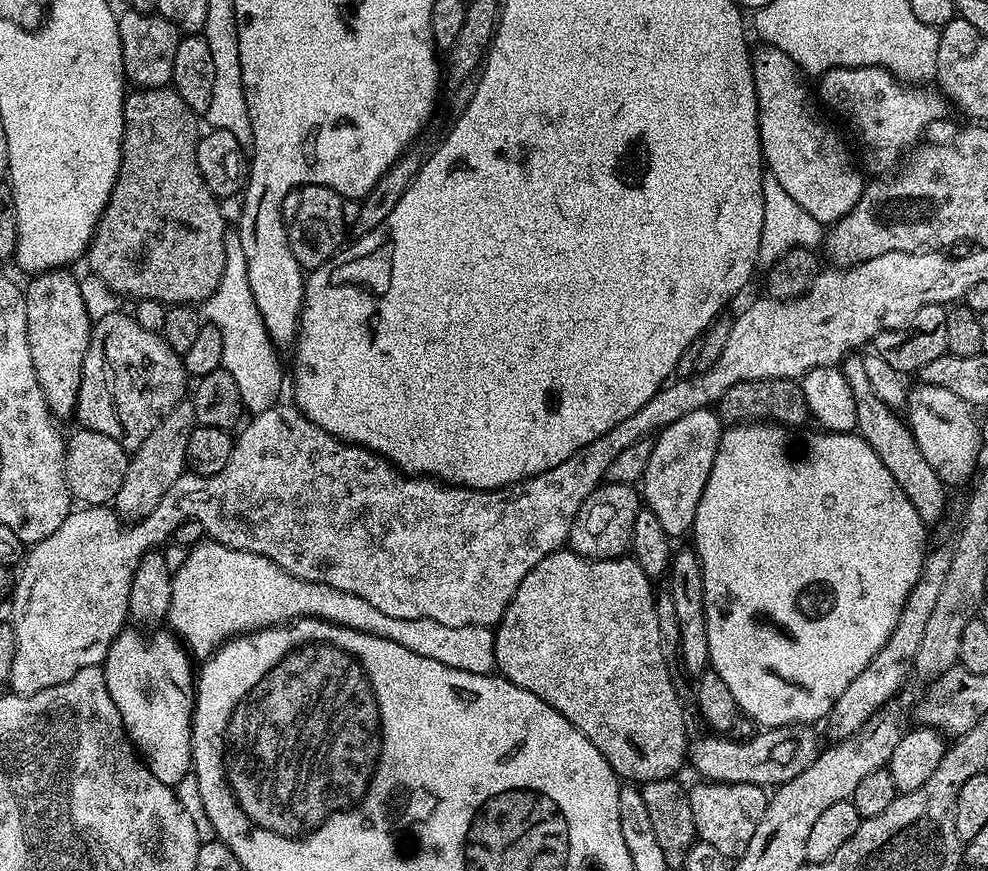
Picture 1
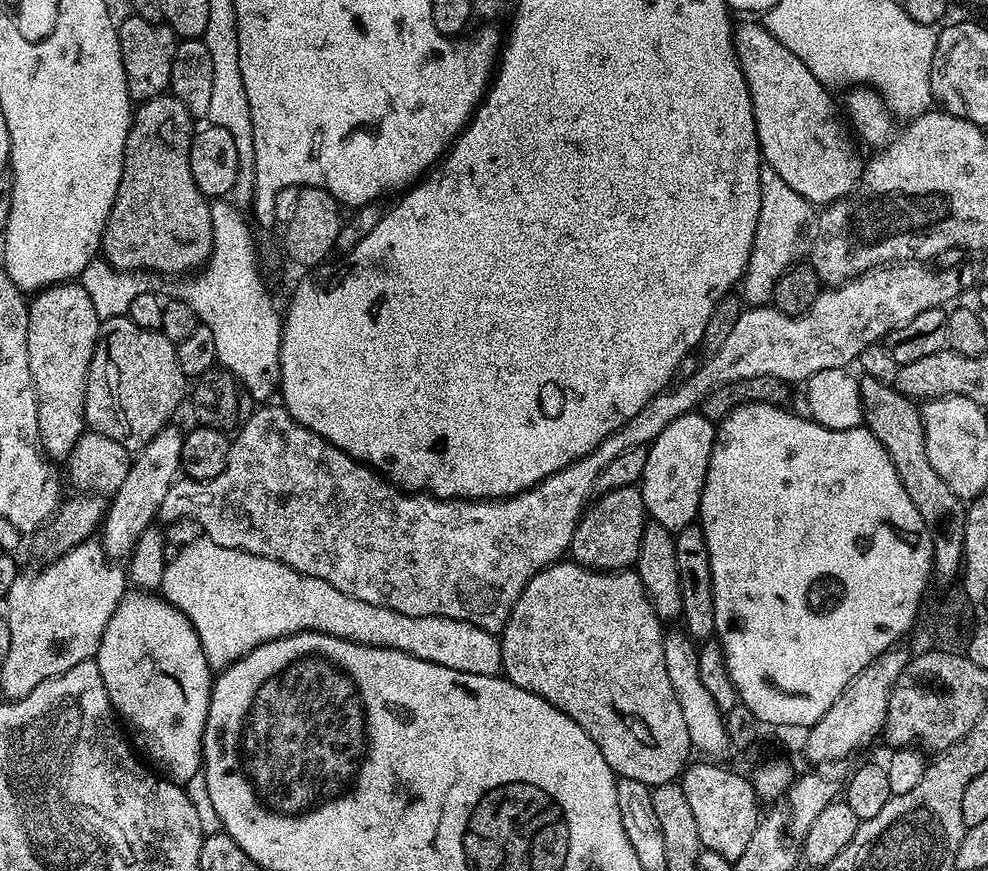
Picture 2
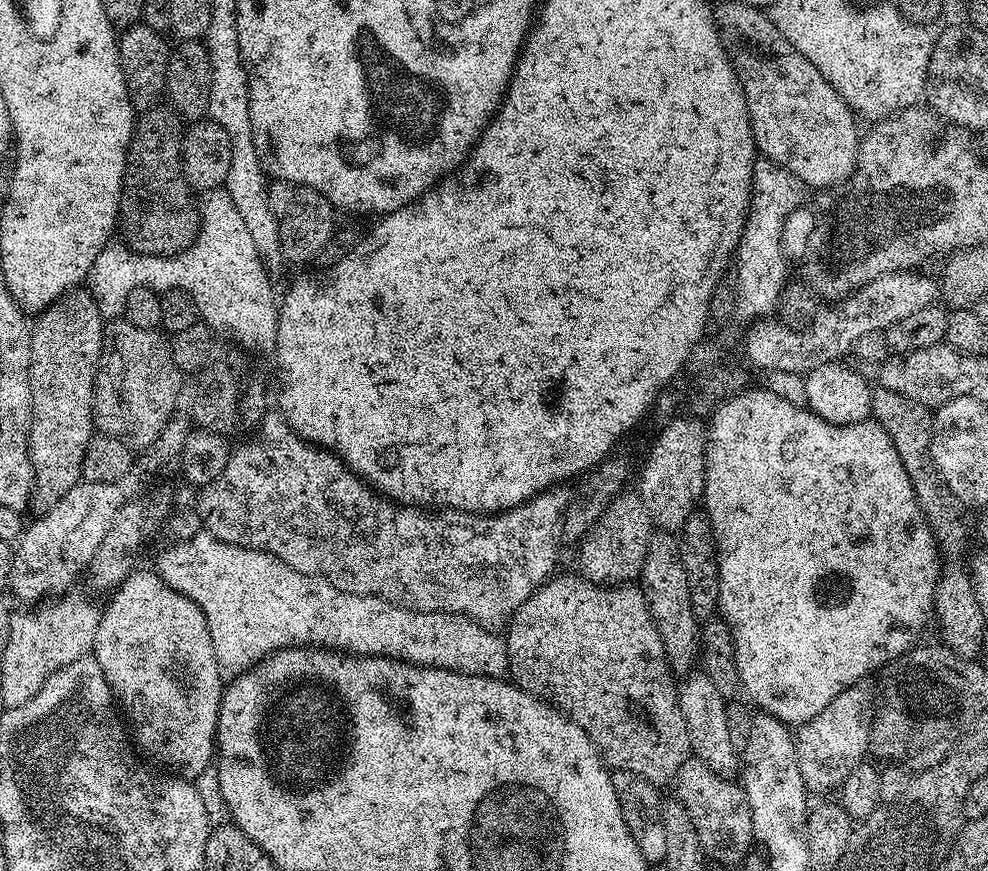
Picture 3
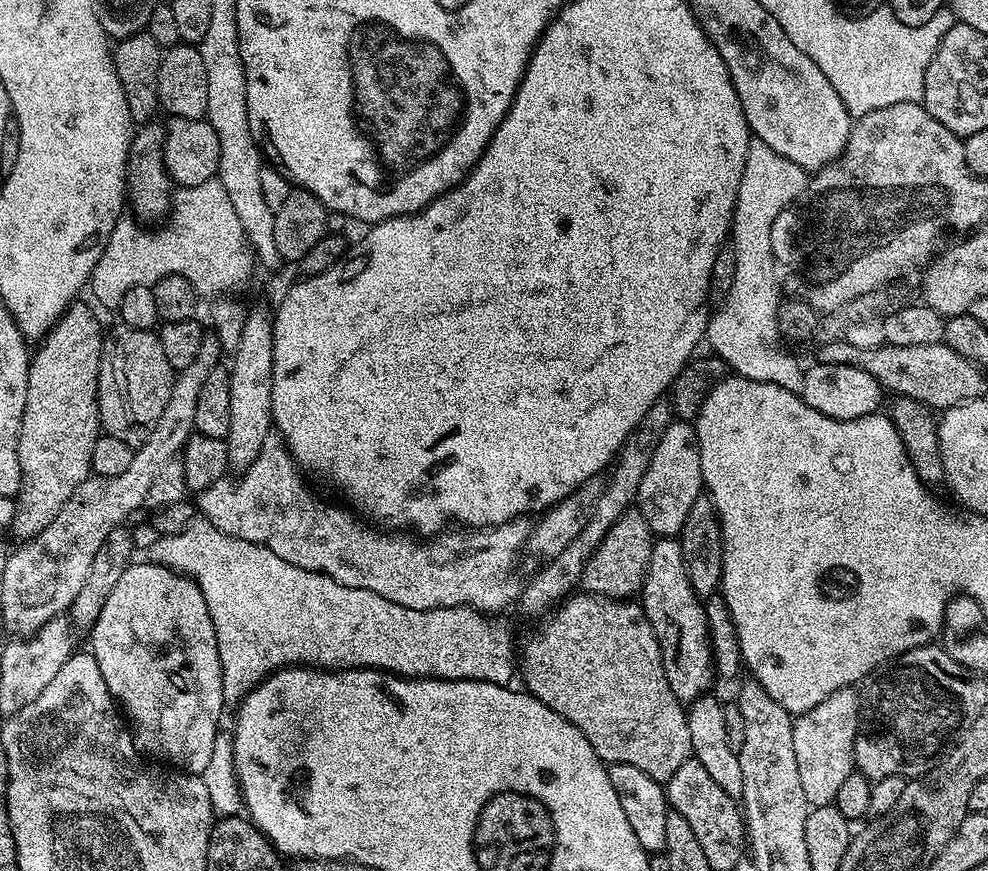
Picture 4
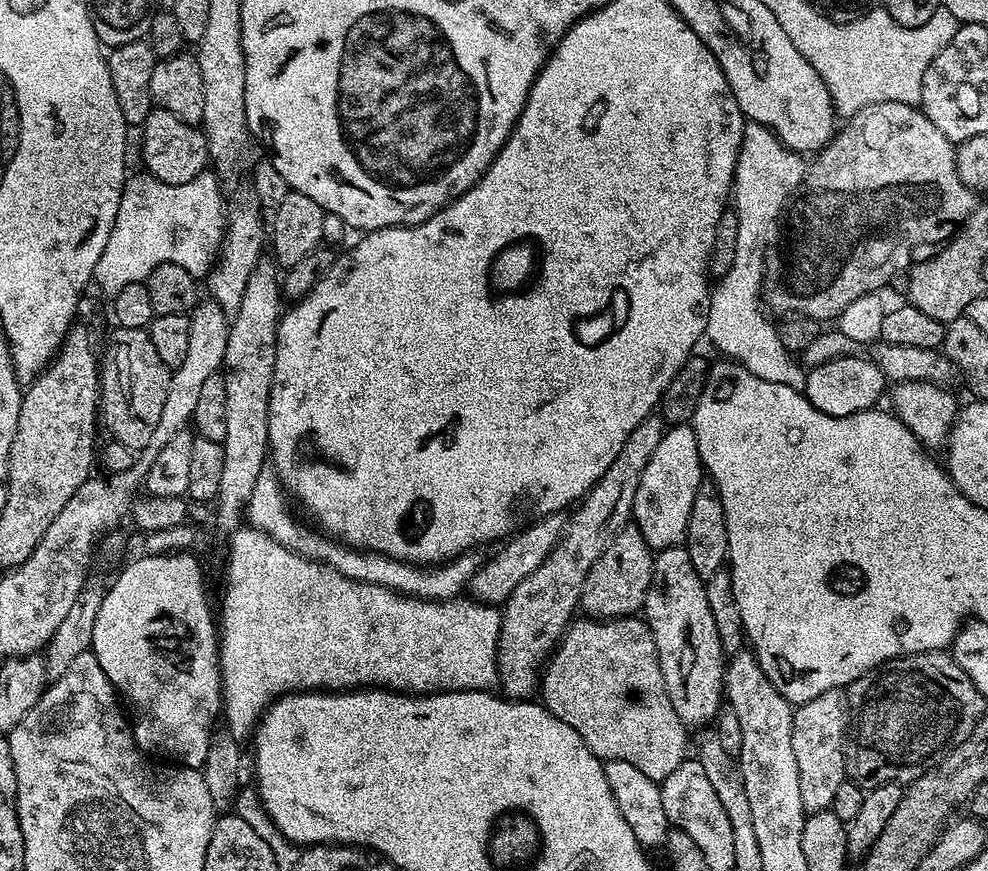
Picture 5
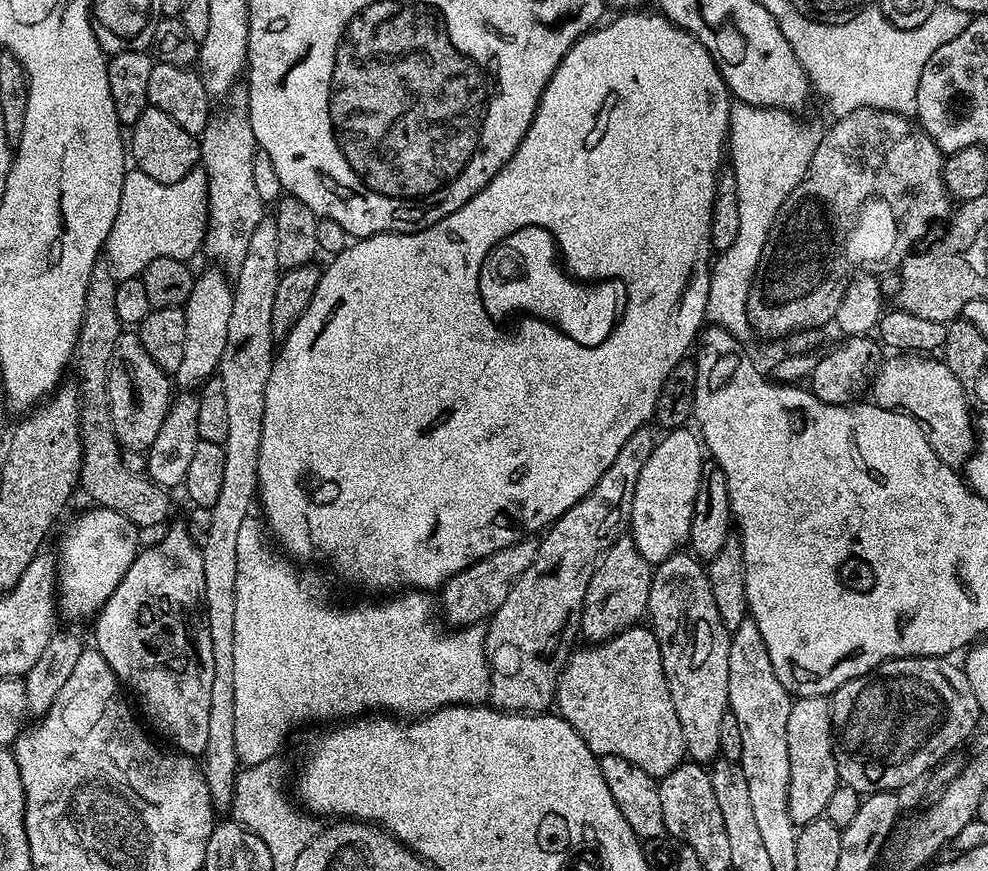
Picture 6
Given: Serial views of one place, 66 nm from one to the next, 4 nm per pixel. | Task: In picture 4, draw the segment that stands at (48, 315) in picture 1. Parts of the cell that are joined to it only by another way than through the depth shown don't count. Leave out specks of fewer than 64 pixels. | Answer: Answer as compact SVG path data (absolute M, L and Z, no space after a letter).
M73 302L56 319L56 325L35 345L28 366L26 382L26 410L22 414L22 430L18 438L20 463L20 490L14 499L13 525L36 524L43 526L54 521L74 490L92 475L90 457L94 455L94 442L102 435L100 407L98 406L98 374L104 353L105 333L100 332L100 320L88 304Z

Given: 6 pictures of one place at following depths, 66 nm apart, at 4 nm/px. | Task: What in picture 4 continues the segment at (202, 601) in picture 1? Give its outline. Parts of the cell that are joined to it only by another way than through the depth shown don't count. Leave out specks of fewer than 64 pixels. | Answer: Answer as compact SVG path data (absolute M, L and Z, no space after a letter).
M197 518L190 520L186 530L178 530L173 536L155 537L156 541L149 546L148 552L151 563L165 564L167 568L173 568L196 581L196 585L202 590L202 598L206 598L206 610L214 622L214 634L218 638L218 658L222 666L222 694L225 705L236 706L244 699L244 693L256 687L260 681L277 672L280 668L293 666L311 666L313 668L326 668L339 670L341 668L381 668L384 672L395 672L398 676L409 678L427 678L429 680L481 680L491 684L511 685L512 672L514 676L514 648L512 652L512 632L500 621L500 618L489 618L483 612L477 612L474 608L435 608L434 610L410 610L406 606L398 606L398 602L390 602L382 598L382 594L374 594L370 590L362 590L354 586L342 586L334 582L321 572L302 570L286 558L278 558L274 550L270 550L264 544L246 542L242 538L234 538L219 532L209 520Z

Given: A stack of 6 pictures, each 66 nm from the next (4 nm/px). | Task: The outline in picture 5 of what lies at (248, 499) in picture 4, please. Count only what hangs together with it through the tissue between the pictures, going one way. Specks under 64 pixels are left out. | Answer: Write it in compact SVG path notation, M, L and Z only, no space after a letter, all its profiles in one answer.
M265 466L258 474L254 492L249 498L246 509L247 523L270 538L274 538L292 552L306 557L307 560L326 564L338 574L351 580L382 586L392 592L399 592L402 596L414 596L417 600L454 600L467 589L468 583L478 571L478 561L476 562L472 554L458 556L455 560L445 560L439 566L417 566L407 564L405 560L396 560L392 556L384 556L380 552L349 548L347 544L342 544L339 540L323 535L319 531L307 532L298 521L292 520L292 512L288 509L288 504L290 505L290 500L279 476L271 467Z

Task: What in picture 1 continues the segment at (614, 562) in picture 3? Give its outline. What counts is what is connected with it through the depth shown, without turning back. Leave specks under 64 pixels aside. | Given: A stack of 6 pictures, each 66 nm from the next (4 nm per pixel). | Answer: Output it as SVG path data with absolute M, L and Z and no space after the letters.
M601 482L584 499L574 522L568 527L567 547L588 560L613 560L629 555L634 538L634 518L641 506L641 493L633 485Z

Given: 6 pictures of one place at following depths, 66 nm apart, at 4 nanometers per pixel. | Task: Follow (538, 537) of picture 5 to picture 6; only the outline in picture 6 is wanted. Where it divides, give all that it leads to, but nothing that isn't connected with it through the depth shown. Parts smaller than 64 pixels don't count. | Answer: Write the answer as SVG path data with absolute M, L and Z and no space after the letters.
M532 538L519 540L508 548L498 550L481 560L475 560L465 571L455 575L443 585L444 616L449 625L456 628L467 628L469 624L480 624L487 621L493 612L499 610L506 602L506 594L515 586L516 580L535 562L537 541Z

